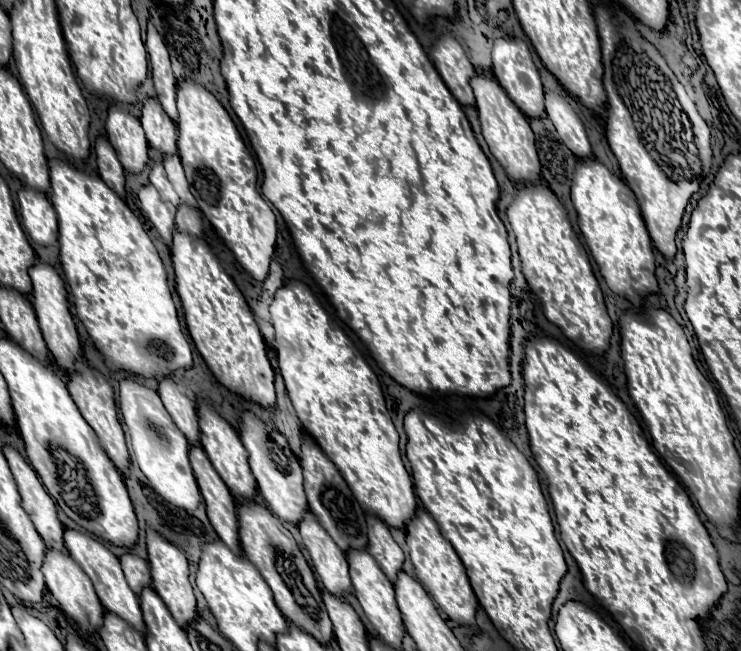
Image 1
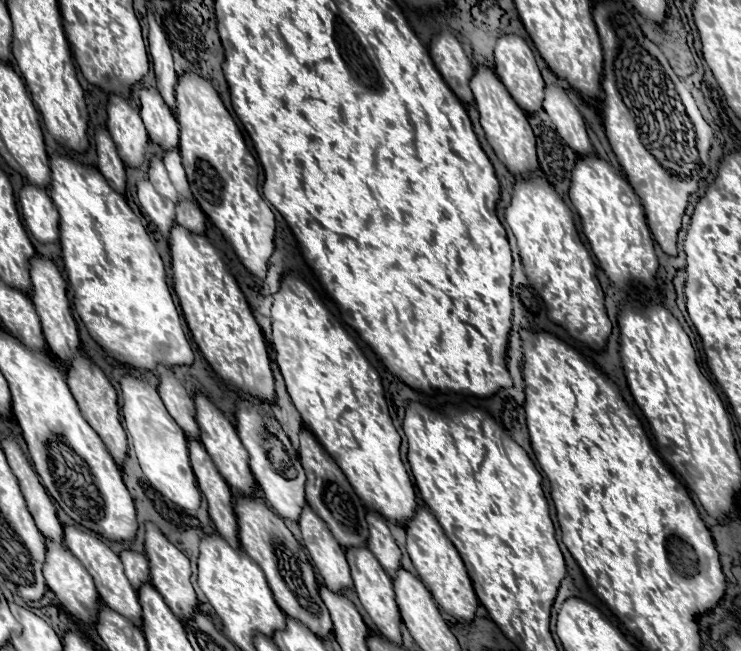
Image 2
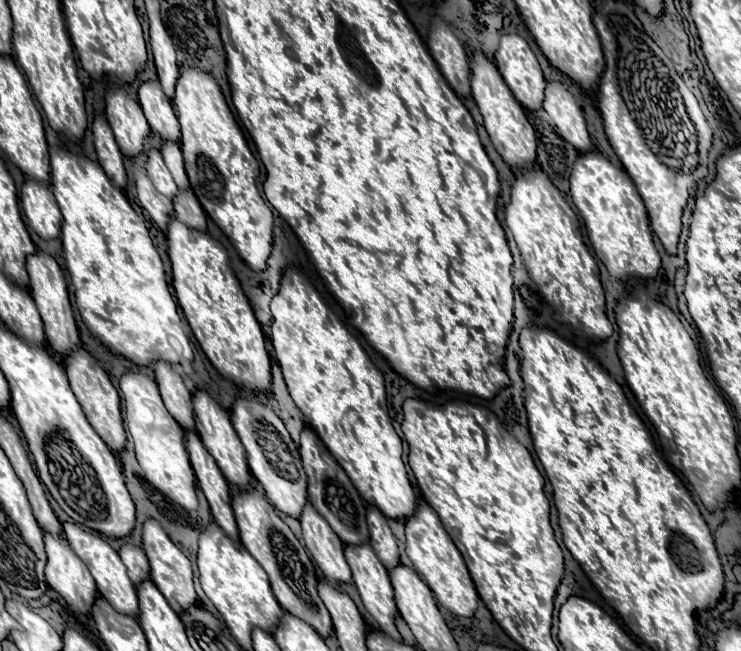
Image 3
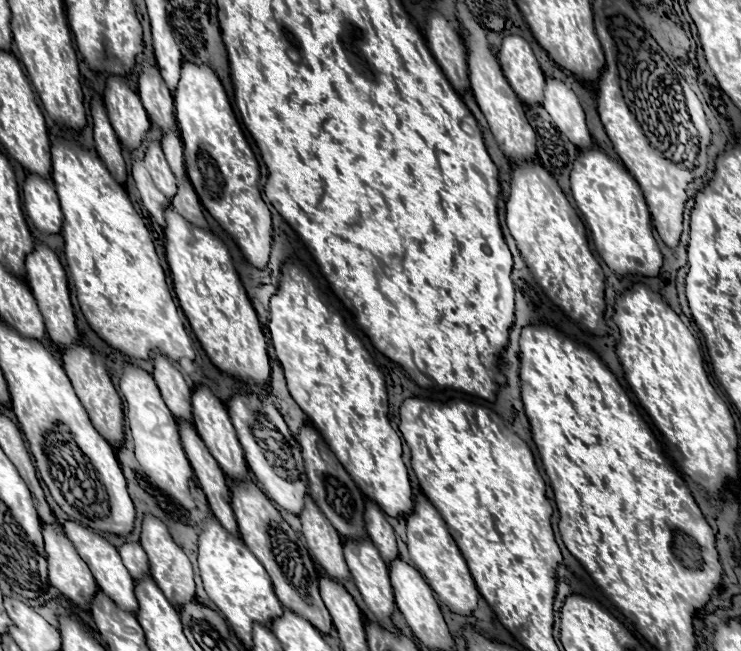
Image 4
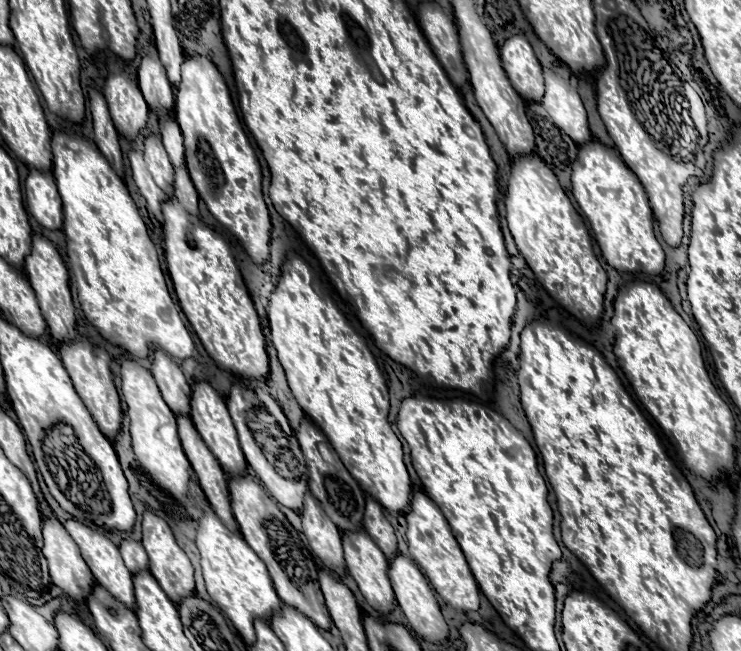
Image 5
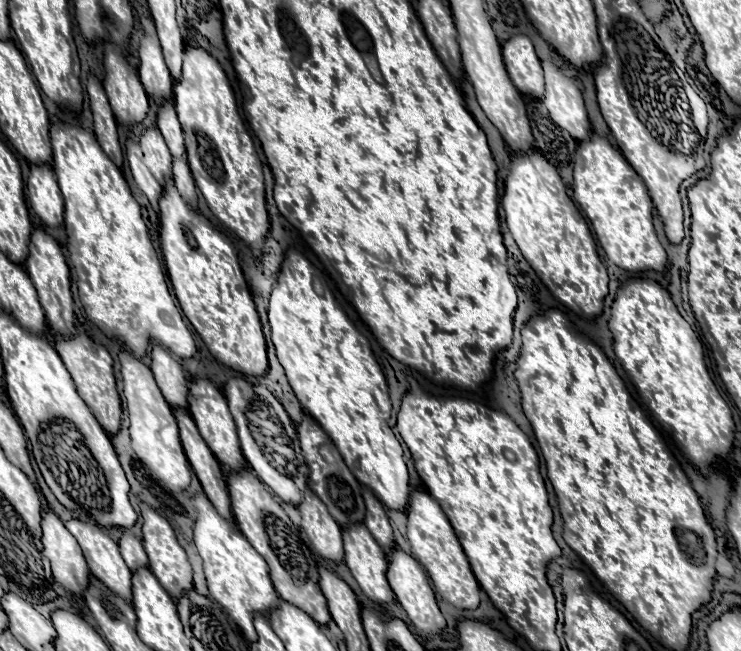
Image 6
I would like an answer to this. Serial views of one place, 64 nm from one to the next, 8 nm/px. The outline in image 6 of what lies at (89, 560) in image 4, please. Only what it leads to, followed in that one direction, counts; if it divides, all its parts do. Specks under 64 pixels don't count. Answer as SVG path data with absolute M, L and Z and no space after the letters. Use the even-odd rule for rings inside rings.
M68 520L66 528L80 542L92 574L100 582L104 582L112 592L120 594L124 600L130 600L132 598L132 590L130 590L132 572L124 564L118 552L118 544L108 534L104 534L98 526L82 522L82 520Z

